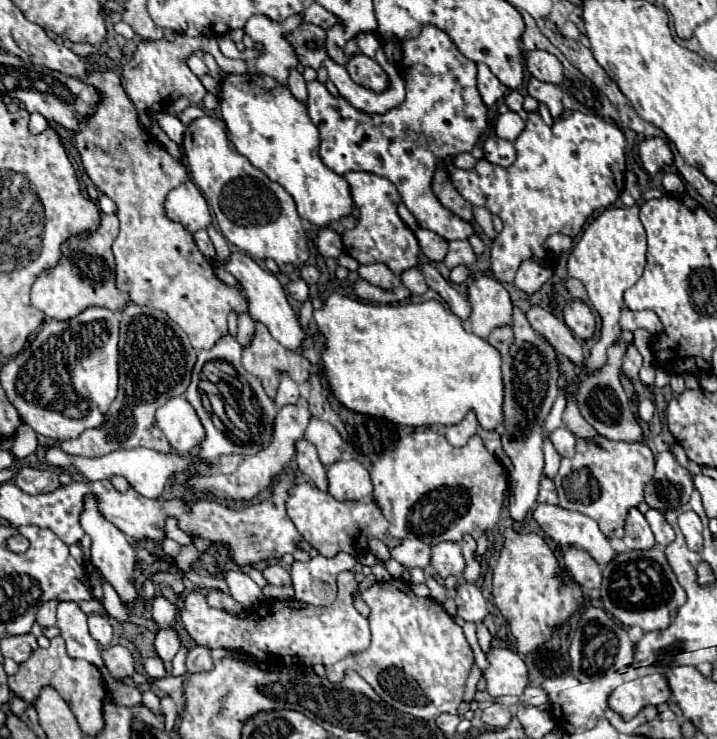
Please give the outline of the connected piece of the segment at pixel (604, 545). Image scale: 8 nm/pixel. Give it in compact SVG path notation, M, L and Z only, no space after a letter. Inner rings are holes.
M538 504L532 514L540 528L554 542L562 546L578 546L590 552L590 556L600 564L610 564L614 560L616 550L610 546L610 540L600 532L596 520L580 512L570 512L550 504Z

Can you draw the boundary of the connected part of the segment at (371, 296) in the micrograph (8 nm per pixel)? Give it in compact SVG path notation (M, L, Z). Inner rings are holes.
M358 280L354 286L354 294L362 300L370 300L376 304L394 304L394 302L402 302L410 296L410 292L406 290L406 286L398 286L392 290L382 290L378 286L372 286L366 280Z

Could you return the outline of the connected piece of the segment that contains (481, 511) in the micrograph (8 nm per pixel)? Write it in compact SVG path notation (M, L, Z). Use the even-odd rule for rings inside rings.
M432 428L414 430L412 434L399 439L396 448L378 458L369 473L374 484L374 500L388 520L391 536L400 540L418 538L430 546L444 540L460 542L464 534L470 534L474 540L478 540L484 532L492 532L500 520L504 492L508 488L506 468L484 448L480 436L472 436L466 446L454 448Z

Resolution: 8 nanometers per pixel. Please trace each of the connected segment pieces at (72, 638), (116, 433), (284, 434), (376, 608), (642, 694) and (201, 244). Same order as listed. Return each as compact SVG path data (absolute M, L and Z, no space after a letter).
M60 602L58 606L58 622L60 636L66 642L66 650L70 658L82 658L98 668L104 666L100 658L100 646L90 638L86 614L74 602Z
M128 302L120 320L120 388L110 404L106 420L100 428L84 430L74 440L54 440L56 448L82 456L104 456L120 448L144 446L158 452L170 452L166 436L154 422L154 412L172 396L182 396L190 384L196 362L196 350L190 346L182 328L162 310Z
M300 396L298 404L282 406L278 410L278 416L276 416L276 422L274 422L274 438L272 438L270 448L262 450L262 454L256 454L256 456L234 454L234 456L220 458L218 466L198 466L196 476L190 478L188 484L196 490L208 490L216 498L252 500L254 496L258 496L262 490L268 488L270 480L274 476L278 476L284 470L284 466L290 462L290 458L296 454L296 440L300 440L304 436L308 420L310 420L308 400L304 396Z
M390 580L376 582L362 592L370 606L372 642L360 654L350 654L330 666L328 680L342 680L346 670L358 672L378 696L396 710L416 718L438 718L442 712L454 714L462 702L466 678L474 666L472 650L462 634L462 628L446 614L432 598L418 598L406 592L408 582Z
M648 674L644 678L636 678L632 682L626 682L618 686L610 698L608 706L610 710L618 712L624 720L632 720L638 716L638 712L644 706L662 706L670 698L668 682L662 674Z
M199 230L193 234L193 237L202 254L204 254L209 260L214 259L216 252L207 231Z

